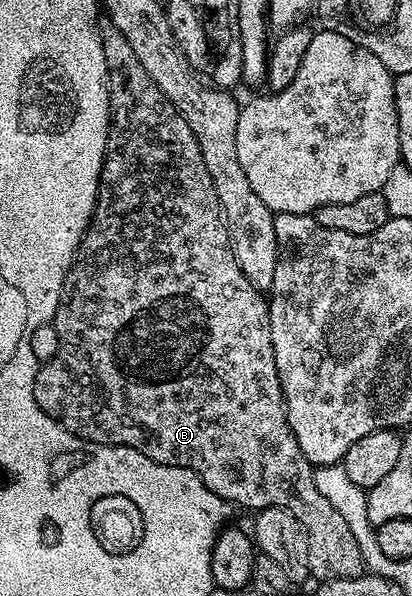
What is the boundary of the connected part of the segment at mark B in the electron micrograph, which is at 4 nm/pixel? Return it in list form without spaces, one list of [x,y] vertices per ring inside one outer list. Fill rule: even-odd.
[[[110,21],[101,22],[99,28],[102,53],[106,57],[108,70],[108,148],[104,154],[96,208],[92,210],[92,219],[80,239],[76,259],[64,279],[60,304],[56,310],[54,326],[58,333],[58,353],[54,353],[54,357],[37,370],[34,397],[47,415],[59,419],[66,430],[73,431],[89,443],[138,449],[138,453],[150,457],[155,463],[190,469],[219,499],[227,499],[229,504],[235,506],[237,503],[240,507],[249,507],[249,512],[277,507],[294,513],[294,517],[298,517],[298,521],[304,526],[308,538],[308,574],[313,580],[353,579],[365,574],[362,549],[358,549],[354,533],[350,533],[342,513],[338,513],[338,509],[334,509],[334,505],[330,505],[330,501],[326,501],[326,497],[318,493],[318,485],[314,485],[314,465],[306,457],[306,453],[298,449],[298,441],[288,424],[284,394],[274,361],[274,345],[270,341],[268,301],[265,292],[250,285],[246,273],[242,273],[242,269],[238,267],[232,243],[228,239],[228,229],[220,213],[220,202],[214,193],[214,181],[210,181],[206,161],[202,161],[198,137],[194,137],[194,129],[190,129],[186,117],[182,117],[182,113],[168,100],[168,96],[162,93],[162,89],[158,89],[154,77],[150,77],[150,73],[142,69],[142,61],[138,61],[134,49],[130,49],[130,41],[126,41],[121,31]]]

